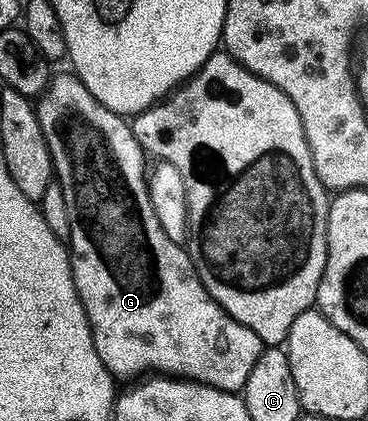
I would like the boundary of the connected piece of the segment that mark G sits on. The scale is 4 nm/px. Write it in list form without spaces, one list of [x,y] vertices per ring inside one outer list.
[[[71,75],[68,76],[68,81],[59,81],[56,80],[54,82],[55,85],[55,101],[60,105],[61,108],[67,112],[67,123],[71,127],[71,130],[67,133],[67,145],[71,148],[71,157],[75,160],[75,185],[73,184],[73,204],[74,204],[74,220],[77,222],[77,227],[72,228],[71,236],[69,241],[69,256],[71,258],[71,271],[72,271],[72,279],[75,280],[75,287],[77,291],[77,295],[79,296],[79,301],[83,304],[83,309],[87,313],[87,323],[91,326],[92,334],[95,338],[95,350],[97,351],[97,355],[101,359],[101,363],[103,366],[107,368],[108,374],[112,378],[120,379],[119,377],[135,377],[131,379],[139,379],[144,375],[150,374],[152,371],[158,371],[160,374],[169,376],[169,377],[178,377],[180,379],[186,379],[189,381],[198,381],[201,385],[211,385],[215,389],[223,389],[227,393],[239,393],[245,387],[245,383],[249,379],[249,371],[253,371],[253,363],[257,363],[257,359],[259,358],[260,353],[263,352],[265,346],[263,344],[263,340],[257,336],[253,331],[249,331],[248,329],[244,329],[243,326],[239,325],[232,319],[228,313],[226,313],[217,302],[211,298],[207,294],[207,289],[203,286],[202,281],[199,279],[198,273],[195,271],[195,262],[193,260],[192,254],[190,252],[187,253],[182,249],[181,246],[178,245],[175,241],[170,241],[168,230],[164,229],[162,223],[159,222],[159,216],[155,213],[155,207],[151,202],[151,194],[148,192],[147,183],[148,178],[145,176],[145,169],[143,173],[143,157],[145,158],[144,149],[139,146],[137,143],[137,139],[133,135],[133,131],[131,130],[130,124],[126,120],[122,121],[120,114],[116,112],[112,106],[104,103],[100,98],[95,97],[91,94],[89,90],[83,86],[82,81],[79,80],[78,77]]]

